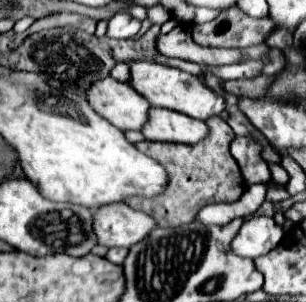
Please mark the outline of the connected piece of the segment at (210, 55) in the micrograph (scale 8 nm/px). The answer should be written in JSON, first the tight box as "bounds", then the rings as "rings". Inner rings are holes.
{"bounds":[158,26,242,66],"rings":[[[176,26],[170,34],[158,36],[158,50],[168,58],[180,58],[196,64],[222,66],[222,64],[238,64],[242,62],[240,48],[202,48],[192,42],[190,28]]]}

